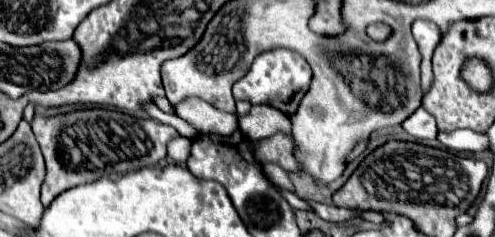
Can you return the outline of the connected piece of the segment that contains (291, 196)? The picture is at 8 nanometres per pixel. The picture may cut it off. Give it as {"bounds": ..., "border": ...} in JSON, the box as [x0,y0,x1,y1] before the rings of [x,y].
{"bounds":[273,184,312,211],"border":[[[273,184],[276,190],[289,202],[289,204],[295,208],[305,211],[312,211],[312,208],[305,202],[302,201],[295,193],[291,193],[287,190],[281,189],[280,187]]]}

